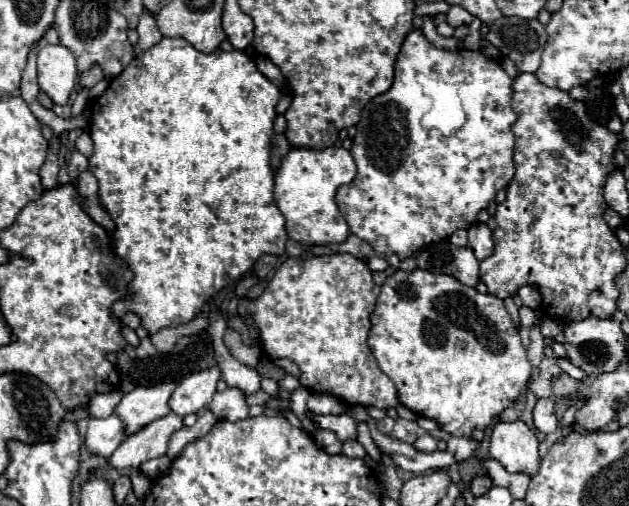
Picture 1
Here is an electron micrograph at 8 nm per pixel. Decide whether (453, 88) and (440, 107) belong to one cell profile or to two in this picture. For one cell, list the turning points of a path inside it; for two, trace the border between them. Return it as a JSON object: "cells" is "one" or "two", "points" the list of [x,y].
{"cells":"one","points":[[445,98]]}

